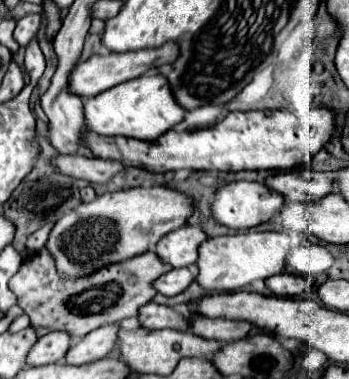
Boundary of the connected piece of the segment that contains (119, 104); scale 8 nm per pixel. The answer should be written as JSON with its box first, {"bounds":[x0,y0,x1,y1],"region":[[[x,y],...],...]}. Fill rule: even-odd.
{"bounds":[85,73,187,141],"region":[[[147,73],[127,83],[115,85],[85,101],[85,127],[99,135],[123,135],[141,141],[153,141],[167,133],[171,127],[185,119],[187,109],[179,109],[179,103],[171,97],[171,87],[159,73]]]}

